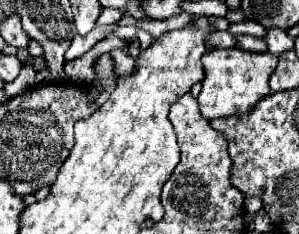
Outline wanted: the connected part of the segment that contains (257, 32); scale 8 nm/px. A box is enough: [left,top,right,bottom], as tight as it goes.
[227,19,266,38]

